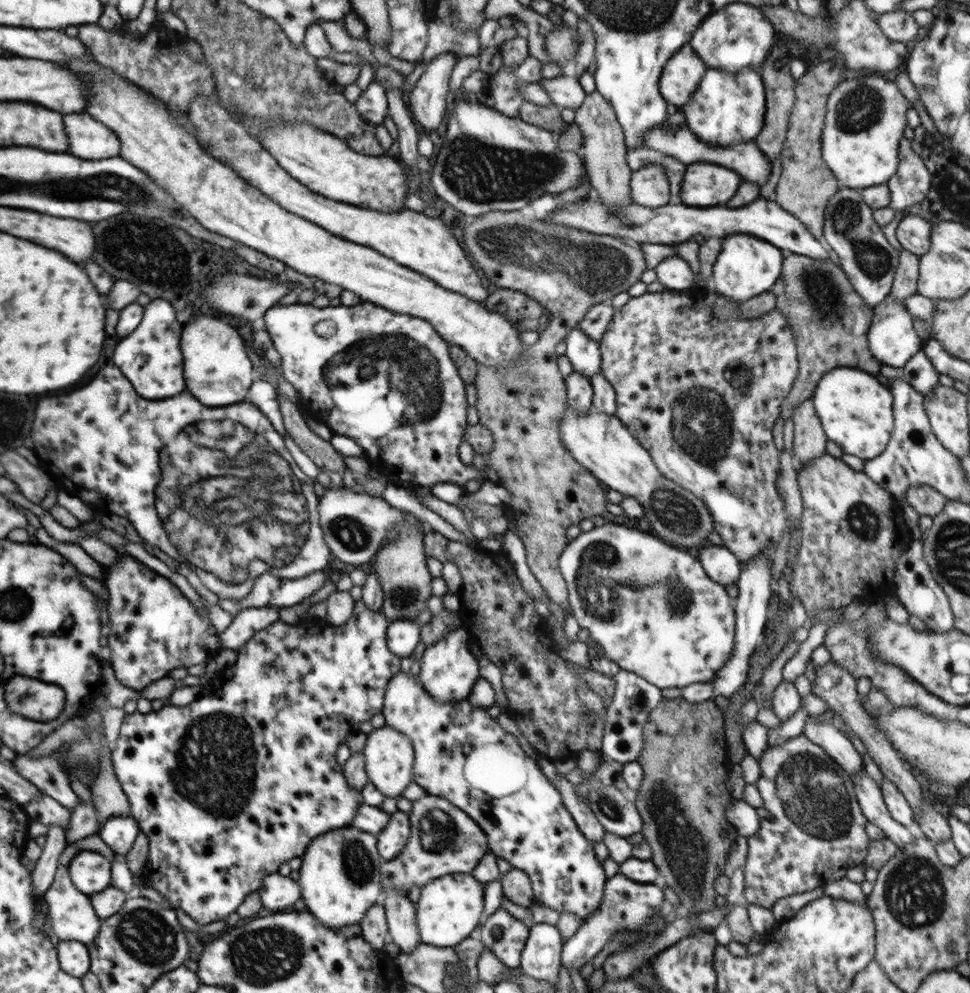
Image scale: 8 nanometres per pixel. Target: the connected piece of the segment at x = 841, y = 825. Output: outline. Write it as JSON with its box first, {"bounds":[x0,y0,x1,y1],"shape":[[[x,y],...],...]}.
{"bounds":[744,734,870,909],"shape":[[[804,734],[766,748],[759,767],[761,775],[755,785],[763,798],[764,815],[759,831],[747,838],[744,896],[748,905],[771,909],[781,898],[810,892],[825,882],[841,879],[849,868],[863,864],[870,840],[866,835],[867,820],[857,801],[854,778]]]}

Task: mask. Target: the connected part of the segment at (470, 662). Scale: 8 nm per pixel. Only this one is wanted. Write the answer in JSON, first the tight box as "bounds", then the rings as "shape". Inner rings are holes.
{"bounds":[417,626,480,702],"shape":[[[465,626],[450,632],[446,630],[439,636],[438,642],[426,644],[427,648],[421,658],[421,669],[417,682],[434,700],[454,702],[468,698],[474,683],[479,678],[478,668],[480,668],[477,658],[469,648],[471,639],[471,632]]]}

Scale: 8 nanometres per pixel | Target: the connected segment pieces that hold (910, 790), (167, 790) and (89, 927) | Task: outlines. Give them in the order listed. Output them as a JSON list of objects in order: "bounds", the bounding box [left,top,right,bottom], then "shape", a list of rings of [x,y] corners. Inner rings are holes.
[{"bounds":[811,661,923,816],"shape":[[[834,661],[830,663],[829,668],[816,667],[815,673],[817,677],[815,684],[811,687],[811,692],[830,704],[832,710],[843,718],[845,724],[864,743],[867,752],[879,766],[883,776],[893,782],[896,788],[906,797],[909,805],[913,808],[915,816],[920,816],[923,813],[921,809],[921,802],[923,802],[922,788],[910,772],[909,765],[887,740],[885,732],[877,727],[873,719],[862,707],[858,699],[858,680],[854,678],[854,675],[847,668],[836,664]]]},{"bounds":[111,601,401,924],"shape":[[[362,601],[355,602],[346,624],[338,627],[331,625],[330,628],[324,628],[322,634],[308,634],[304,627],[278,620],[237,649],[233,664],[219,669],[191,703],[176,706],[166,702],[158,711],[126,714],[116,748],[111,751],[111,759],[132,814],[140,831],[149,840],[149,860],[140,874],[144,876],[146,886],[160,892],[172,906],[181,908],[198,924],[210,924],[236,912],[236,908],[241,906],[240,902],[244,903],[252,892],[257,892],[262,886],[265,875],[278,873],[280,864],[296,856],[301,857],[315,836],[351,824],[362,806],[363,796],[361,790],[348,784],[342,766],[336,761],[336,750],[350,733],[359,732],[359,723],[370,721],[376,713],[381,712],[387,684],[400,671],[401,658],[392,654],[387,647],[388,625],[382,610],[374,612]]]},{"bounds":[42,864,103,944],"shape":[[[59,864],[54,882],[42,896],[42,899],[48,906],[47,916],[50,918],[50,928],[52,928],[54,936],[60,941],[72,940],[87,944],[96,939],[103,919],[96,916],[91,897],[75,889],[66,866]]]}]

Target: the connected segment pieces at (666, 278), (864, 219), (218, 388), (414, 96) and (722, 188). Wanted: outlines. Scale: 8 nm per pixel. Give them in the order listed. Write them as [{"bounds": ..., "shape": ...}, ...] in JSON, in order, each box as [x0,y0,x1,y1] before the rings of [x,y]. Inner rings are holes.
[{"bounds":[655,257,695,291],"shape":[[[681,257],[666,258],[655,267],[657,280],[665,290],[685,291],[695,288],[694,272],[690,265]]]},{"bounds":[823,186,900,309],"shape":[[[840,186],[838,192],[830,198],[824,214],[823,235],[831,250],[835,253],[835,259],[841,269],[847,274],[853,289],[862,297],[866,306],[873,309],[891,294],[895,268],[899,265],[900,256],[898,250],[894,249],[884,237],[882,227],[874,220],[873,209],[863,201],[859,189]]]},{"bounds":[181,311,254,408],"shape":[[[199,311],[191,316],[186,323],[184,335],[182,335],[181,347],[185,353],[186,380],[190,380],[190,388],[188,392],[194,392],[194,396],[198,396],[198,400],[202,400],[202,404],[210,406],[210,408],[229,407],[236,402],[244,401],[248,390],[252,386],[254,380],[254,368],[252,362],[244,350],[244,338],[240,336],[240,328],[224,322],[221,317],[212,318],[212,314],[208,315]]]},{"bounds":[410,53,460,134],"shape":[[[443,53],[432,59],[410,92],[410,110],[414,124],[426,134],[441,126],[446,114],[449,82],[460,56]]]},{"bounds":[681,162,743,207],"shape":[[[710,162],[688,164],[681,184],[682,203],[691,207],[724,206],[743,181],[738,171],[722,165]]]}]

